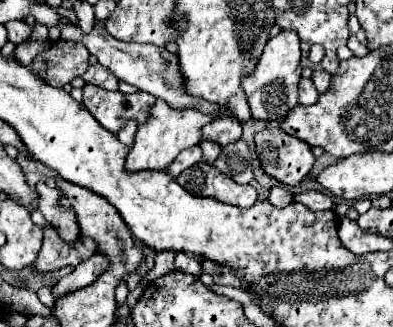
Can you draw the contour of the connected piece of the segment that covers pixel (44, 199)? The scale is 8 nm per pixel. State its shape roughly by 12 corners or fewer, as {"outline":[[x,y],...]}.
{"outline":[[37,185],[39,211],[65,243],[79,239],[75,211],[61,193]]}

